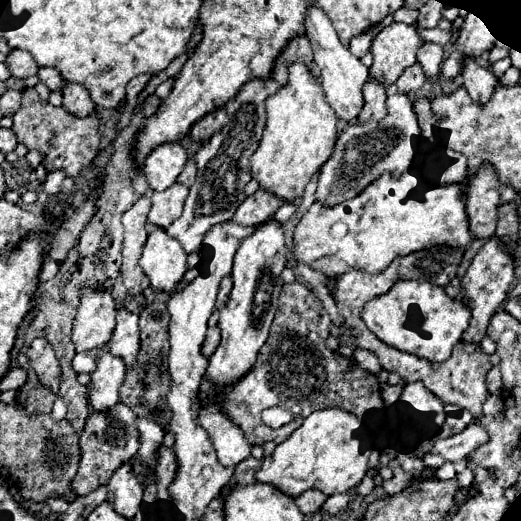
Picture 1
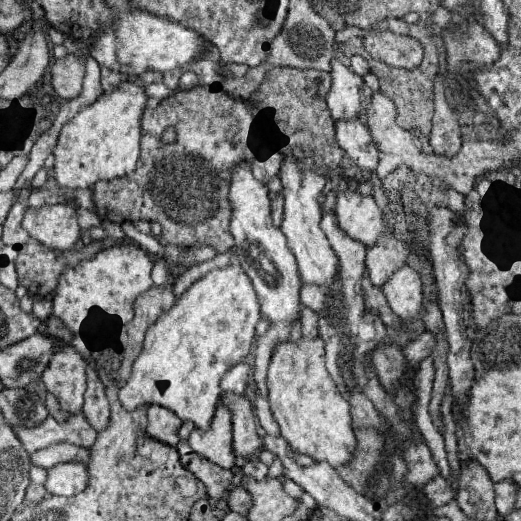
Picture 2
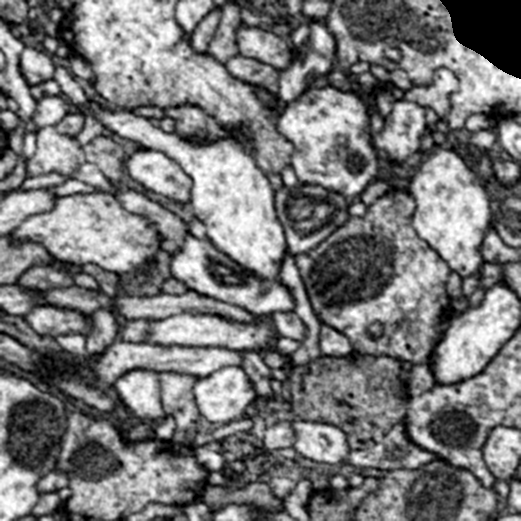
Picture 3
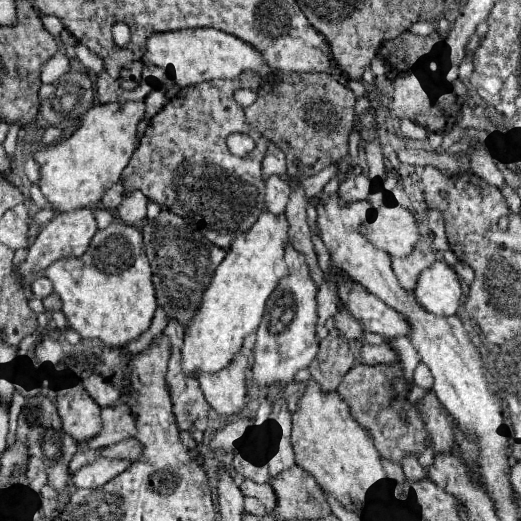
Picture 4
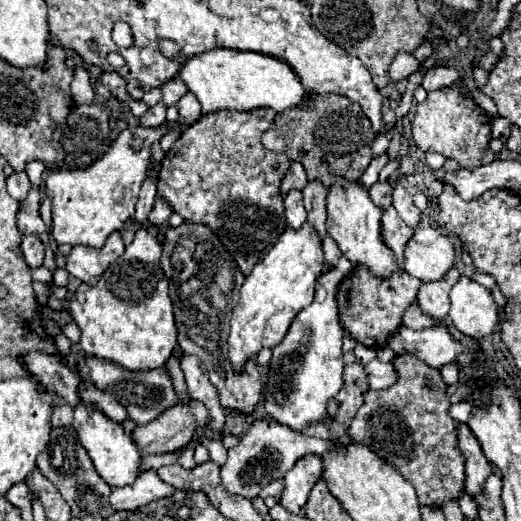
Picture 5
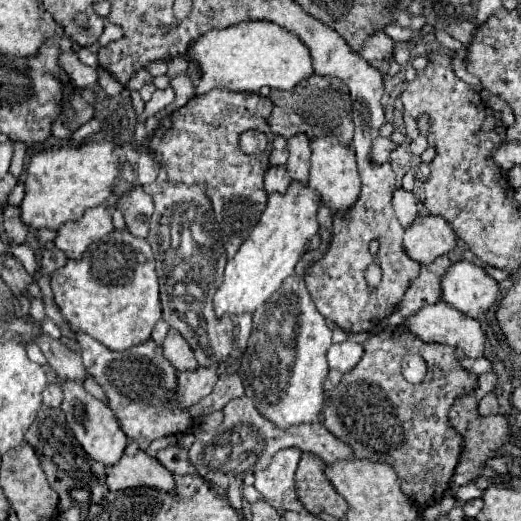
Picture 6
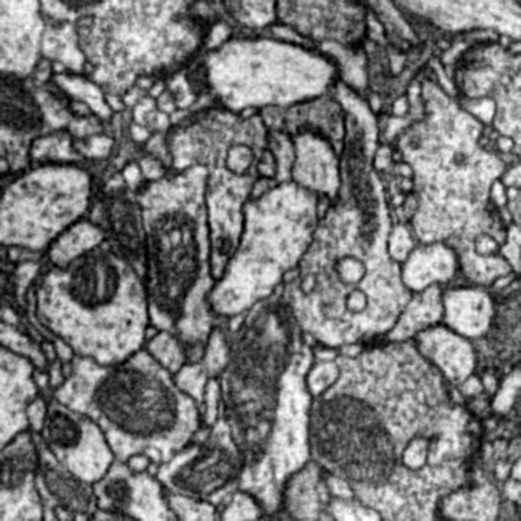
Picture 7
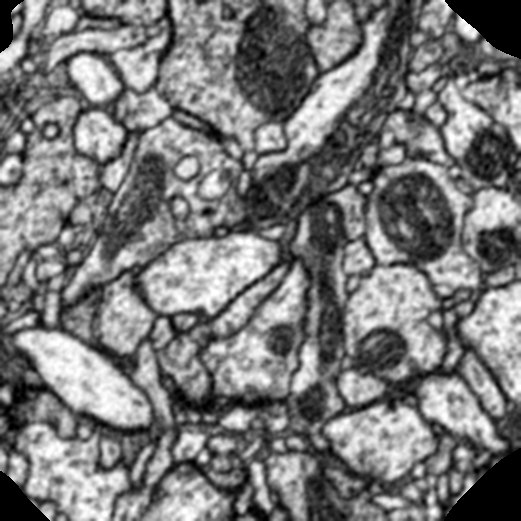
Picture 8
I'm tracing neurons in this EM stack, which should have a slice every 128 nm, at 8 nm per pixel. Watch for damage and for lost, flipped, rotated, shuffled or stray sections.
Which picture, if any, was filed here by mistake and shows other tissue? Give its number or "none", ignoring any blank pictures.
none

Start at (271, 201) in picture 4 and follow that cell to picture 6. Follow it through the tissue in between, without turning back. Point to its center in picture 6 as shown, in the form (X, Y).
(278, 179)

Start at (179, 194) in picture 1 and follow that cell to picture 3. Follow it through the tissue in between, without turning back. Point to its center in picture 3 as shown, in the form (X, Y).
(176, 402)

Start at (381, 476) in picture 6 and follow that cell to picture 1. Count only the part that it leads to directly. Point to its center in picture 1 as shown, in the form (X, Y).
(300, 134)

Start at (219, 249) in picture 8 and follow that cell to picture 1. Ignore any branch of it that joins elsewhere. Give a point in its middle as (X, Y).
(393, 215)

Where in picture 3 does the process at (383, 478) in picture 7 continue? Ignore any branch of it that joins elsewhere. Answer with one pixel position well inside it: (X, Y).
(108, 281)

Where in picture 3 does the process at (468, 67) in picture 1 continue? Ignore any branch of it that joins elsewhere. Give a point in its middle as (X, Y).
(34, 66)

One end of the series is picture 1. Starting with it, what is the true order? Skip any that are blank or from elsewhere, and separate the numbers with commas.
1, 2, 3, 4, 5, 6, 7, 8

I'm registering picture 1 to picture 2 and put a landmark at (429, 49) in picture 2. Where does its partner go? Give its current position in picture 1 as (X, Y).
(6, 353)

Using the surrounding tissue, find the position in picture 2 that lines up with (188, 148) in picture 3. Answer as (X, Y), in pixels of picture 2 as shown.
(198, 397)

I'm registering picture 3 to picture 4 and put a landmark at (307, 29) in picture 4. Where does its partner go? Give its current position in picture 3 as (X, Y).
(420, 453)

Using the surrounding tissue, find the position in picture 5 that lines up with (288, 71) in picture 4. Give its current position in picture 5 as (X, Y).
(304, 92)

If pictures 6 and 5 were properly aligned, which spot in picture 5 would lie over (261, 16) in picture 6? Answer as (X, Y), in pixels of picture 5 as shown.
(277, 38)

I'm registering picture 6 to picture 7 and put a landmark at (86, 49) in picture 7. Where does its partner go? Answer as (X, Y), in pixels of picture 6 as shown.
(98, 37)

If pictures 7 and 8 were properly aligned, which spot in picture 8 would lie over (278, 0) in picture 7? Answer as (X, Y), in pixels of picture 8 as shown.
(57, 452)

